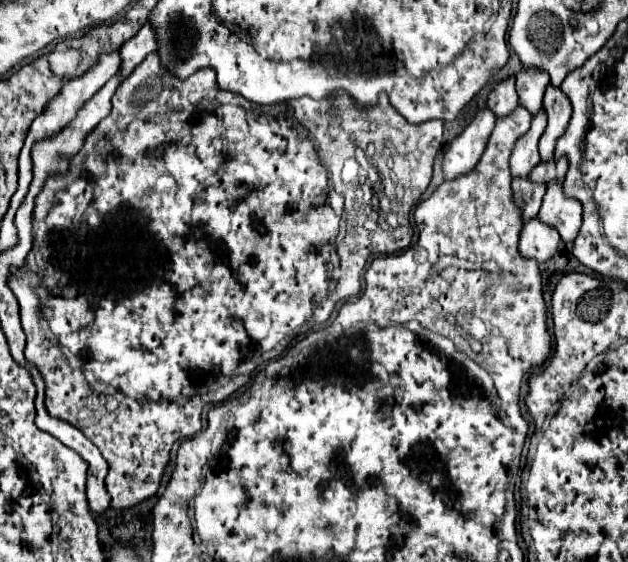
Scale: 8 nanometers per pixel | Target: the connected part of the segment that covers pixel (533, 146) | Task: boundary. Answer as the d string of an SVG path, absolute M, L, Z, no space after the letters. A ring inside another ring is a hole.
M541 108L531 118L529 132L525 132L523 138L515 142L515 148L513 148L513 154L511 154L511 174L513 176L529 176L531 168L541 160L537 144L539 144L539 138L543 134L545 126L547 126L547 114Z

